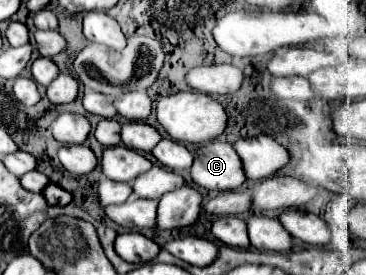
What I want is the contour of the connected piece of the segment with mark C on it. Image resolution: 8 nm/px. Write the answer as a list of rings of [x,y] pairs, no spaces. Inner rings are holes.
[[[211,141],[193,153],[193,165],[189,169],[191,179],[203,189],[229,191],[237,189],[245,181],[241,159],[231,143]]]

